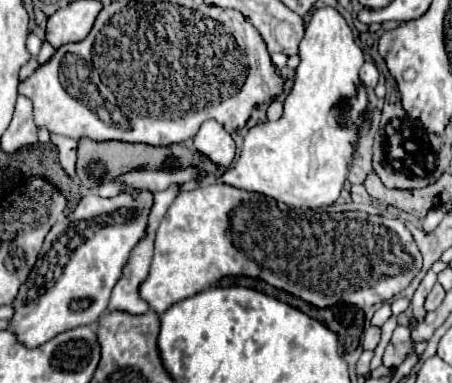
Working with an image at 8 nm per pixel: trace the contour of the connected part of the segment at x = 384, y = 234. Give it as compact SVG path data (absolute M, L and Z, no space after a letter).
M215 182L181 192L169 206L157 230L151 270L143 286L139 286L139 296L149 304L151 310L163 314L175 302L201 292L205 286L217 282L223 276L251 276L261 278L275 288L287 290L317 308L327 308L339 302L369 308L373 304L391 300L401 290L405 290L419 268L421 254L411 232L399 220L371 216L365 212L305 212L285 204L279 206L279 202L263 194L245 192L229 184Z

